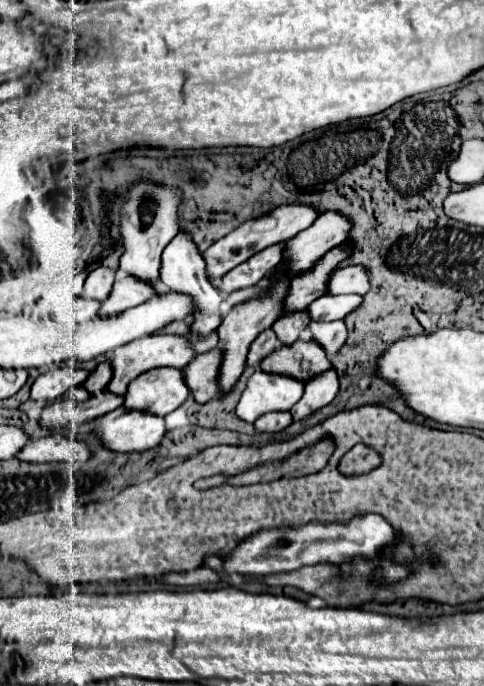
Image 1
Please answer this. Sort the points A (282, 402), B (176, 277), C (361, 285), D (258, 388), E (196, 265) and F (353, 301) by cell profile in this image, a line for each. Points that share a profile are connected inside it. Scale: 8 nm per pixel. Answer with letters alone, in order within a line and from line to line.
A D
B E
C
F

